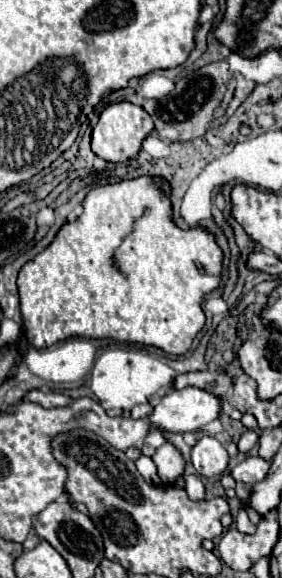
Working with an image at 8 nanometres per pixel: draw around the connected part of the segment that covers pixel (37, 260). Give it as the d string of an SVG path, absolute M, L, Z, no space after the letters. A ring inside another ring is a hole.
M139 176L139 178L131 178L131 180L121 180L115 184L97 186L83 200L83 214L73 222L65 222L61 226L61 230L57 232L55 240L41 254L37 254L31 262L27 262L19 270L17 288L19 288L19 304L21 304L21 320L23 320L23 338L27 340L29 346L33 346L37 350L49 348L61 340L77 336L77 338L113 338L117 342L133 342L133 344L155 346L155 348L161 348L167 354L175 354L175 356L185 354L191 348L199 330L205 326L205 312L203 312L201 304L203 304L203 298L207 294L211 294L219 288L221 262L223 262L223 250L217 246L215 236L207 228L195 226L195 228L183 230L173 222L171 188L167 186L167 192L165 192L157 178ZM127 236L133 236L137 242L123 242Z

